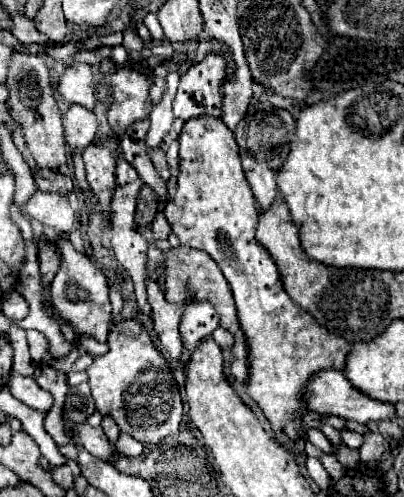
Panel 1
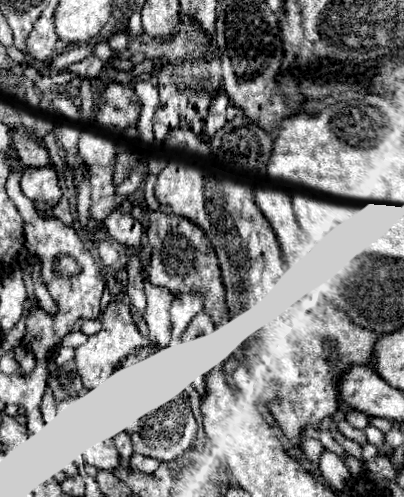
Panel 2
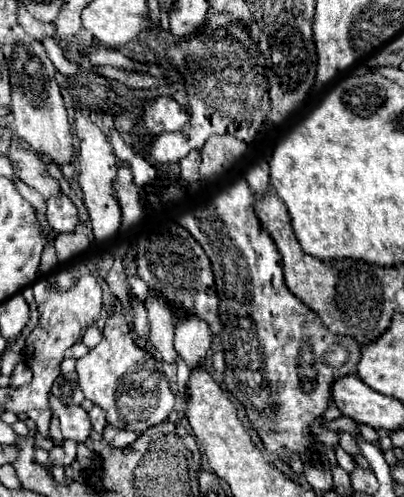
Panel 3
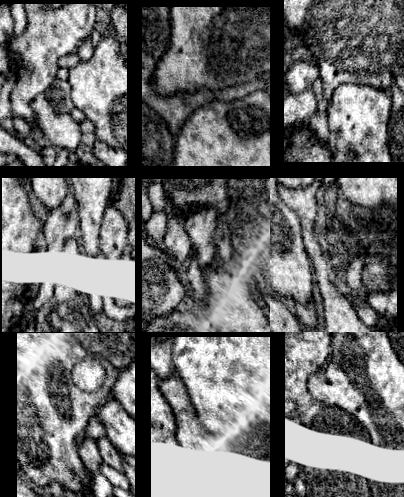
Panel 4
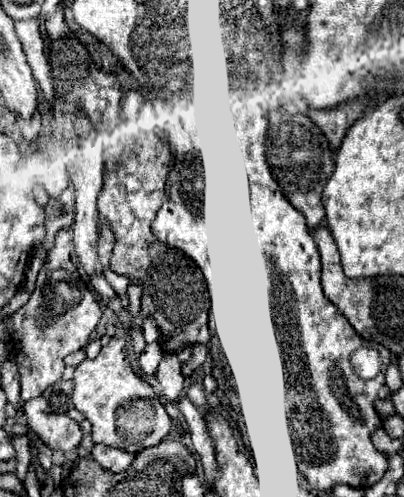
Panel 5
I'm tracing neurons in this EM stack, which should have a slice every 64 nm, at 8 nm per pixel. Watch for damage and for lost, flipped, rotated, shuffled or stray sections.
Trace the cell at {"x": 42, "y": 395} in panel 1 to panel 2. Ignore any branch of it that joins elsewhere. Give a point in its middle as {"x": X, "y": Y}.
{"x": 7, "y": 366}

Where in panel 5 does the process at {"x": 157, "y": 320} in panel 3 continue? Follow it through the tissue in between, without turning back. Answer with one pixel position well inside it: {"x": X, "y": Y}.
{"x": 169, "y": 372}

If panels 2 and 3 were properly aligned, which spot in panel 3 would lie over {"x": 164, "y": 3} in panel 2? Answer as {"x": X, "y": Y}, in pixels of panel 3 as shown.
{"x": 197, "y": 22}

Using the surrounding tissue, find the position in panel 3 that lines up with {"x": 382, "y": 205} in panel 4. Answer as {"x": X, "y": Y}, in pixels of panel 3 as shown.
{"x": 137, "y": 49}

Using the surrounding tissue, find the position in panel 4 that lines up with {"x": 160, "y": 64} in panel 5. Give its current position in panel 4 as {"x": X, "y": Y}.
{"x": 333, "y": 35}

